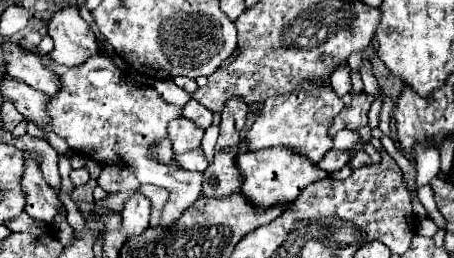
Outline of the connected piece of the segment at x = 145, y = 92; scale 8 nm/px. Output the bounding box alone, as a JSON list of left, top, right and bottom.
[40,54,204,226]

